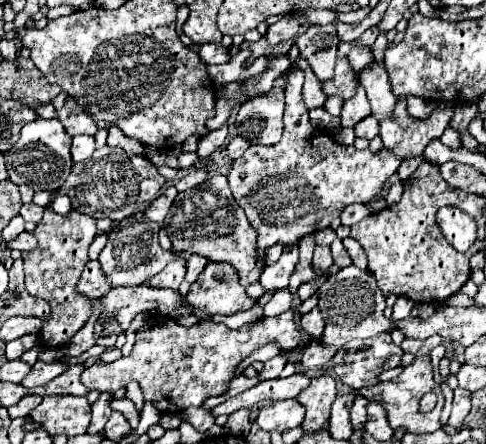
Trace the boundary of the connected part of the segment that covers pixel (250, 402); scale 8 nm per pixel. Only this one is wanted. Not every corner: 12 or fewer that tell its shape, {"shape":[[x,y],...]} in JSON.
{"shape":[[306,373],[270,381],[228,397],[212,417],[252,409],[262,401],[292,399],[308,383]]}

